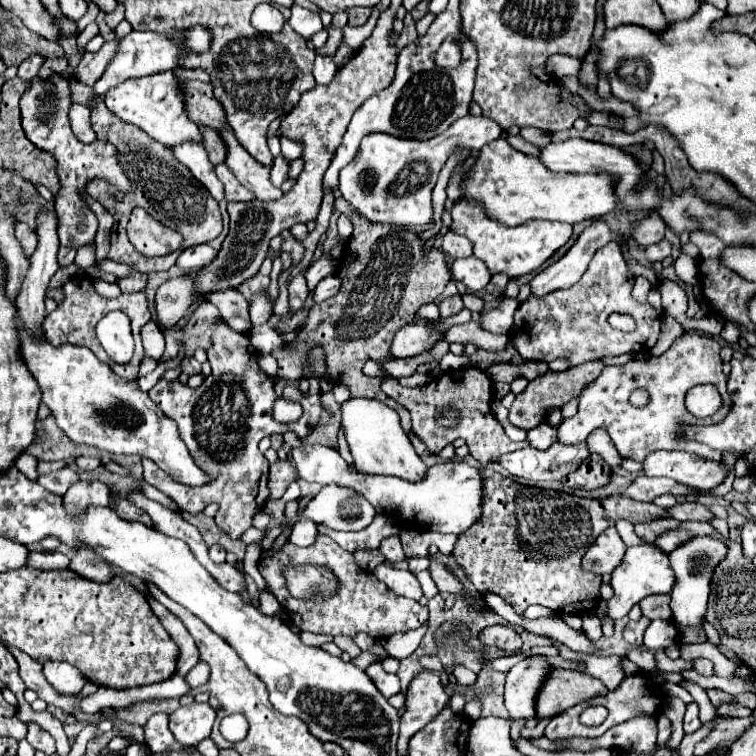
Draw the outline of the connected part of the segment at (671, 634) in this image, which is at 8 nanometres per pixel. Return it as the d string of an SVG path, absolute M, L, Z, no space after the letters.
M656 620L656 622L650 622L650 626L646 628L646 634L644 634L644 648L648 650L664 650L672 644L676 644L678 640L678 630L674 628L672 622L668 620Z

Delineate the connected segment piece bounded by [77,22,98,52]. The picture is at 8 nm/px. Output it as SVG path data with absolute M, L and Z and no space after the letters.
M90 23L77 37L78 49L85 52L87 43L98 34L97 23Z

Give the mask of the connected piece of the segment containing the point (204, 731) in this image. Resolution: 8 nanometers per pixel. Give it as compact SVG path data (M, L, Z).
M190 704L188 706L188 714L182 720L174 720L176 714L172 714L170 720L170 728L174 738L182 744L182 746L194 746L200 744L202 740L206 740L210 736L212 724L216 720L216 712L212 710L210 704Z

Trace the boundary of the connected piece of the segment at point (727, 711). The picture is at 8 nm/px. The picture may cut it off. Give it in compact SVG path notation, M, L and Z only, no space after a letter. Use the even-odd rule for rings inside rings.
M726 702L726 704L720 704L716 708L716 716L730 716L730 718L746 718L746 716L752 716L754 710L752 708L746 708L738 702Z

